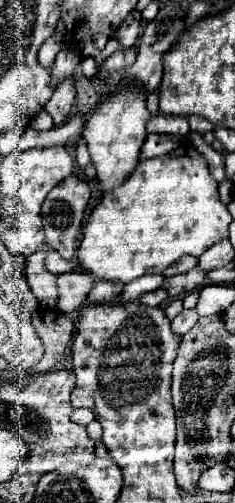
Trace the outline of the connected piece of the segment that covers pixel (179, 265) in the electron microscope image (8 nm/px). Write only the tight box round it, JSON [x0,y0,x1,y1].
[164,255,198,277]

